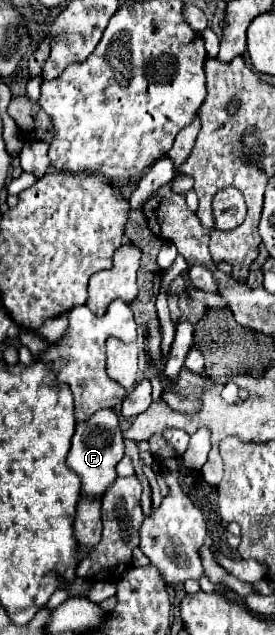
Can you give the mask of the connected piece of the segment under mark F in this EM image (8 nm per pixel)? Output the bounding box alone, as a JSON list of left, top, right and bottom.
[66,409,124,501]

